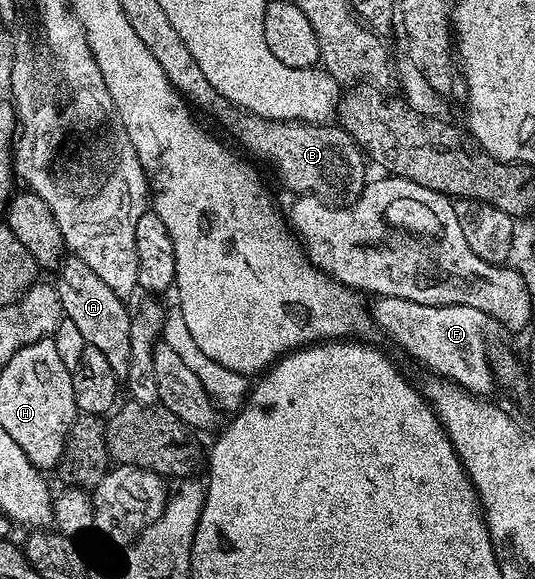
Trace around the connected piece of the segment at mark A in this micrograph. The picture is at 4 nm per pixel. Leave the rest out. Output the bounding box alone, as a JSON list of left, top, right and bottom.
[55,255,131,375]

